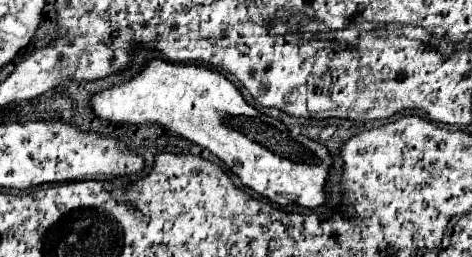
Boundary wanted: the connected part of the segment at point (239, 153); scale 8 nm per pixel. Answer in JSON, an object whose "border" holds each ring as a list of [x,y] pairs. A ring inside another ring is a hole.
{"border":[[[162,59],[146,61],[142,71],[128,81],[122,81],[110,89],[104,89],[90,97],[90,109],[94,117],[110,123],[128,123],[128,125],[150,125],[156,123],[166,131],[198,143],[200,147],[214,153],[222,163],[226,163],[242,181],[244,187],[256,191],[258,195],[278,203],[290,205],[298,203],[304,207],[318,207],[324,199],[324,181],[328,175],[328,167],[332,165],[332,157],[326,147],[308,139],[308,137],[292,137],[284,123],[272,119],[252,105],[244,101],[240,91],[218,71],[200,65],[184,65],[184,63],[168,63]]]}

